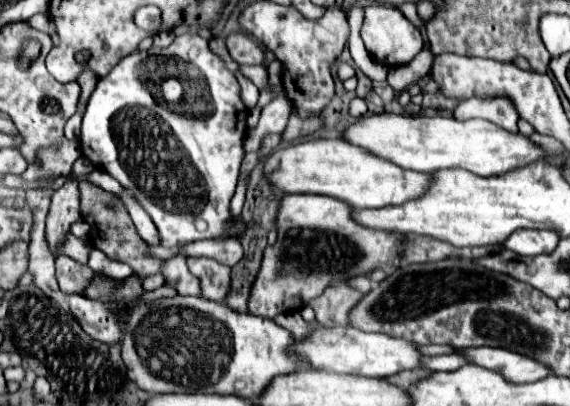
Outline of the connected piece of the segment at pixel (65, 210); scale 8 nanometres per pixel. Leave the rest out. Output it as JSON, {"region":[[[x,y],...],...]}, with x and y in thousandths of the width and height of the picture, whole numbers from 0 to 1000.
{"region":[[[119,431],[116,451],[105,466],[95,470],[91,505],[88,505],[88,520],[84,520],[81,584],[84,584],[84,599],[88,599],[88,618],[98,613],[98,603],[123,569],[123,554],[137,539],[140,539],[137,446]]]}

